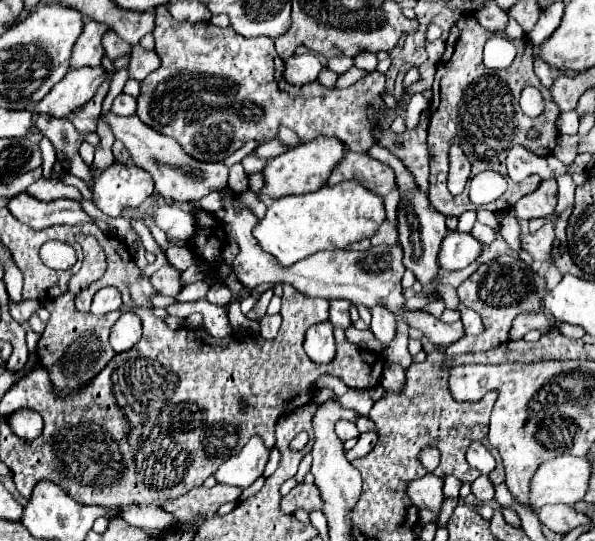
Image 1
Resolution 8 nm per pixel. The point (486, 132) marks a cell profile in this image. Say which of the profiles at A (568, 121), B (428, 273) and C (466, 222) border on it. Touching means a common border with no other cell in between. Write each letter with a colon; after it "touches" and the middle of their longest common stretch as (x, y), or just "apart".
A: touches (556, 123)
B: touches (440, 212)
C: touches (466, 211)

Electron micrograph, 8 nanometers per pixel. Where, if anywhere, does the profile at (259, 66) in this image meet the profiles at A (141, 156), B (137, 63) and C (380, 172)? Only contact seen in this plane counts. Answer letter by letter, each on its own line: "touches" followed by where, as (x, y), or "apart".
A: touches (175, 141)
B: touches (156, 69)
C: touches (355, 151)

